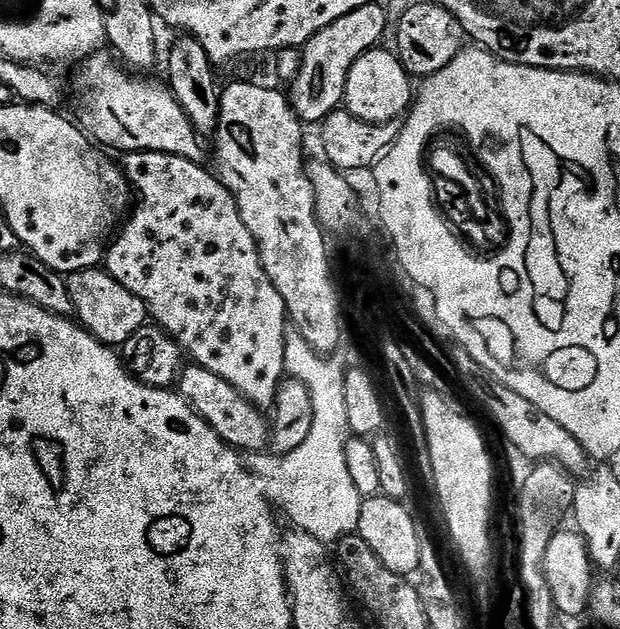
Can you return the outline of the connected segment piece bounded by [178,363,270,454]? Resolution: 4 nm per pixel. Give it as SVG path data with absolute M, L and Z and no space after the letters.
M189 363L181 371L178 391L182 399L215 430L225 444L248 454L263 453L269 447L269 417L254 407L234 386L230 386L226 378L218 378L218 374L206 370L200 364Z

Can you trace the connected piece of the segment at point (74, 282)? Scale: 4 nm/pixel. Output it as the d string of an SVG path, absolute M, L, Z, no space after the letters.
M103 267L78 270L67 277L75 319L96 340L109 346L123 346L140 328L149 323L148 308L122 282L118 282Z

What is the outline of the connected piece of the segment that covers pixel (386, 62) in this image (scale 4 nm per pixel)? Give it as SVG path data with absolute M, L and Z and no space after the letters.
M377 46L362 54L354 66L350 66L350 78L346 78L343 107L350 114L362 118L371 124L385 124L391 120L400 120L409 111L414 100L414 84L408 71L400 65L395 51L383 52Z

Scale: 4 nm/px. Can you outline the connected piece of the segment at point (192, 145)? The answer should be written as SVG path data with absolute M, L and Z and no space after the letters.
M104 50L93 52L77 68L80 68L76 72L76 88L80 91L78 124L97 145L108 150L117 148L120 154L161 152L187 160L201 159L201 137L163 79L147 80L144 77L147 75L133 74Z

